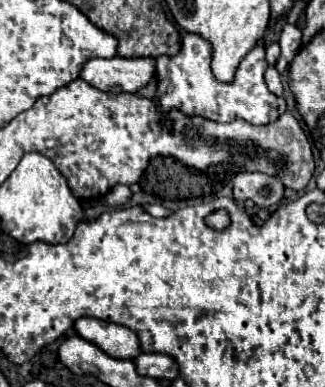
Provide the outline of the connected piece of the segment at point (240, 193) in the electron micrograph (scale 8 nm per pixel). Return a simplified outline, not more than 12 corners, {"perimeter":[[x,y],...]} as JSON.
{"perimeter":[[238,173],[232,179],[236,201],[268,209],[284,197],[280,177]]}

